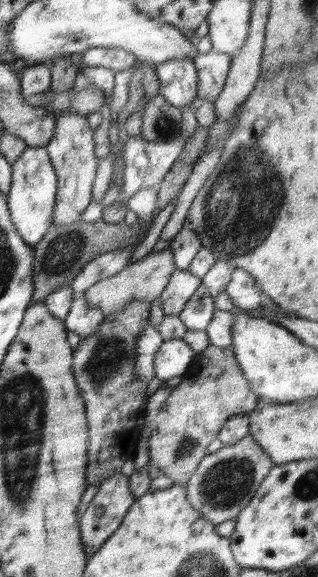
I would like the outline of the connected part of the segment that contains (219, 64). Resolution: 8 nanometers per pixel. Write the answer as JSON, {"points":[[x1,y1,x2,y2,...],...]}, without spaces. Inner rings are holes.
{"points":[[208,50,206,53,199,53,193,63,198,69,197,96,199,100,206,98,211,101,216,100,228,78,231,55]]}

